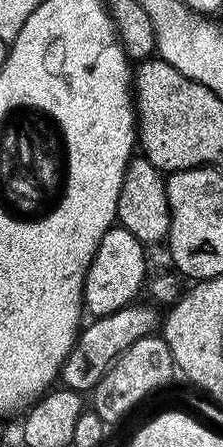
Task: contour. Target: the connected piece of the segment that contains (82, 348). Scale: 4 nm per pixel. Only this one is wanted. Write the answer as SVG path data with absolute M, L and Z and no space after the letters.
M133 304L124 306L118 312L107 314L101 318L93 317L92 323L85 325L76 336L75 344L70 348L66 360L60 369L59 381L69 390L79 390L81 392L95 391L104 379L104 374L108 370L110 363L121 354L130 344L135 344L137 340L151 338L157 333L161 325L161 315L156 315L157 307L152 304L140 306Z

